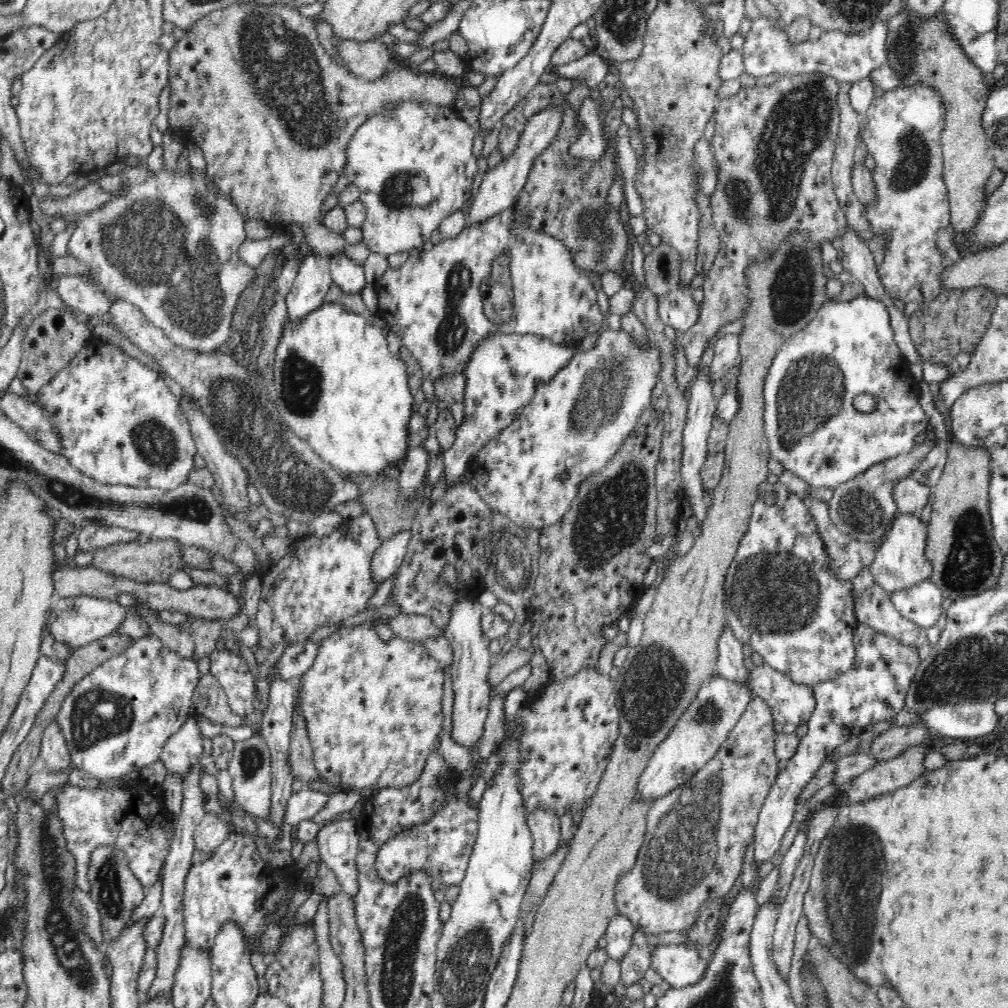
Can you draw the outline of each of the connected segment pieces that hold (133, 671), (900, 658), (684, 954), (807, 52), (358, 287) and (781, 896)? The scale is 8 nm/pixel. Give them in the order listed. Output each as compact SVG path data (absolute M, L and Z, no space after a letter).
M150 634L135 639L123 653L96 666L72 686L72 692L66 694L60 712L54 718L66 739L72 767L102 784L137 775L143 768L160 760L164 744L176 734L194 709L194 690L200 677L196 662L178 656Z
M866 625L853 632L855 661L838 678L818 682L813 686L815 709L806 722L807 734L799 740L796 754L784 763L759 813L754 835L753 868L758 874L762 862L770 860L780 848L780 842L790 828L798 805L798 795L835 748L860 735L869 724L892 718L904 710L904 700L910 683L920 666L917 648L909 647Z
M668 942L651 946L650 964L671 987L684 987L700 982L709 962L701 958L694 947Z
M761 15L752 22L743 43L745 72L754 77L764 77L774 72L787 74L814 74L820 72L841 83L853 83L869 76L870 71L888 62L886 35L889 33L887 21L874 22L864 32L844 34L839 30L822 32L819 39L802 40L800 44L789 42L786 29L779 28L781 20Z
M334 256L330 259L330 273L335 283L346 294L362 295L366 283L364 268L355 260L346 256Z
M799 830L798 834L794 837L793 843L785 853L780 865L780 875L778 876L777 889L771 896L771 902L775 904L782 904L785 900L786 894L790 889L794 872L800 864L806 846L807 834Z

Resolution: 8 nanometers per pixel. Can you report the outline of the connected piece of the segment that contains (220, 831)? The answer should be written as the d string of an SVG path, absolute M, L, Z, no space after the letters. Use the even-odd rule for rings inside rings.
M206 814L194 832L194 848L202 852L215 852L232 834L228 823L218 814Z

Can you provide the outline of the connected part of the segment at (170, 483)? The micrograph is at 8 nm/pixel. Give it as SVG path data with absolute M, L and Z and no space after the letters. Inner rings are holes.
M93 342L81 347L69 366L56 373L37 394L37 406L53 422L54 430L59 434L63 444L61 454L76 470L102 484L160 490L178 488L187 482L194 469L197 448L176 394L172 394L158 371L112 344L102 342L101 354Z

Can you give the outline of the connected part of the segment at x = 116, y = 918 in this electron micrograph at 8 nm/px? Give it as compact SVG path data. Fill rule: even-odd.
M96 846L96 850L90 854L90 866L88 872L90 885L90 897L96 902L100 913L100 928L104 942L101 951L106 952L106 946L118 938L125 929L124 924L130 920L132 912L138 908L140 902L144 900L146 888L140 885L140 881L130 871L127 858L124 853L115 846Z

